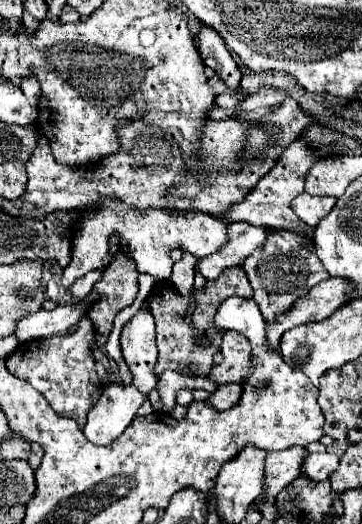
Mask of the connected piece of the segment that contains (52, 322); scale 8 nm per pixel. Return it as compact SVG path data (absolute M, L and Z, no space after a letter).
M92 291L82 303L74 305L56 305L56 309L46 311L40 309L32 315L26 315L18 321L16 337L22 343L28 343L32 339L44 339L50 335L66 335L70 331L76 331L80 319L92 309L92 305L98 301L98 293Z

